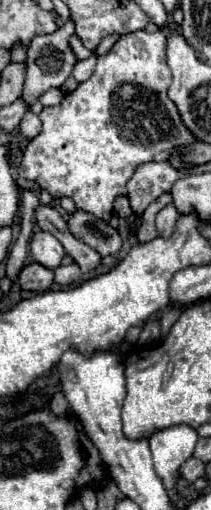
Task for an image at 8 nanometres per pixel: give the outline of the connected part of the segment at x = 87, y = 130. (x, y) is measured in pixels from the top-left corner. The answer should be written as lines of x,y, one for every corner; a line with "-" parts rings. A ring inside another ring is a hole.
139,30
121,36
105,56
97,58
95,72
89,80
79,82
75,92
65,94
59,106
41,110
39,118
43,122
43,130
27,144
23,160
17,168
19,176
37,182
51,196
73,198
79,210
91,212
109,222
113,200
121,194
127,194
125,184
139,164
167,160
175,146
187,146
195,142
195,136
183,126
173,100
167,96
171,72
165,60
165,46
167,38
163,30
157,30
155,34

